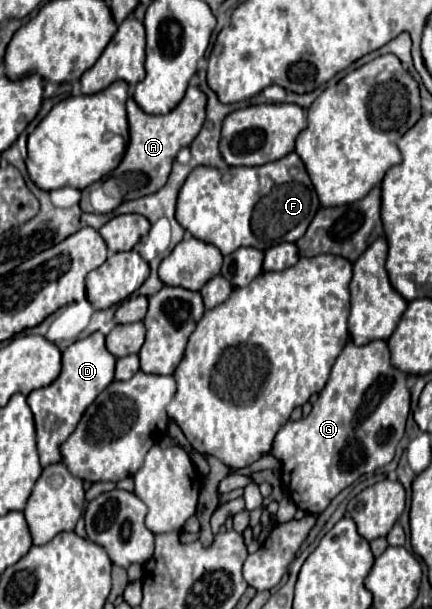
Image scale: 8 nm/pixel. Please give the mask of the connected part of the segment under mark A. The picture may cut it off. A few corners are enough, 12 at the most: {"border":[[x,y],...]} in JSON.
{"border":[[189,87],[167,115],[129,97],[129,145],[111,177],[123,199],[157,193],[203,127]]}

